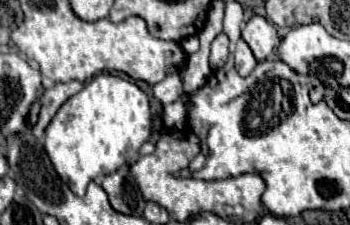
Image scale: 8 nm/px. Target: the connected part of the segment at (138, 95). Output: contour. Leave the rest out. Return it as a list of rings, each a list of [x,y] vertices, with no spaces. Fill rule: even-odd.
[[[100,73],[92,81],[84,85],[82,91],[78,91],[74,97],[70,97],[58,113],[52,117],[50,125],[46,127],[44,135],[44,149],[58,173],[58,177],[70,187],[72,193],[82,197],[86,193],[86,187],[90,181],[94,181],[98,175],[108,175],[120,169],[126,163],[136,161],[138,149],[142,143],[148,141],[152,131],[152,113],[150,113],[150,103],[148,95],[132,81],[126,81],[122,77],[110,75],[110,73]]]

